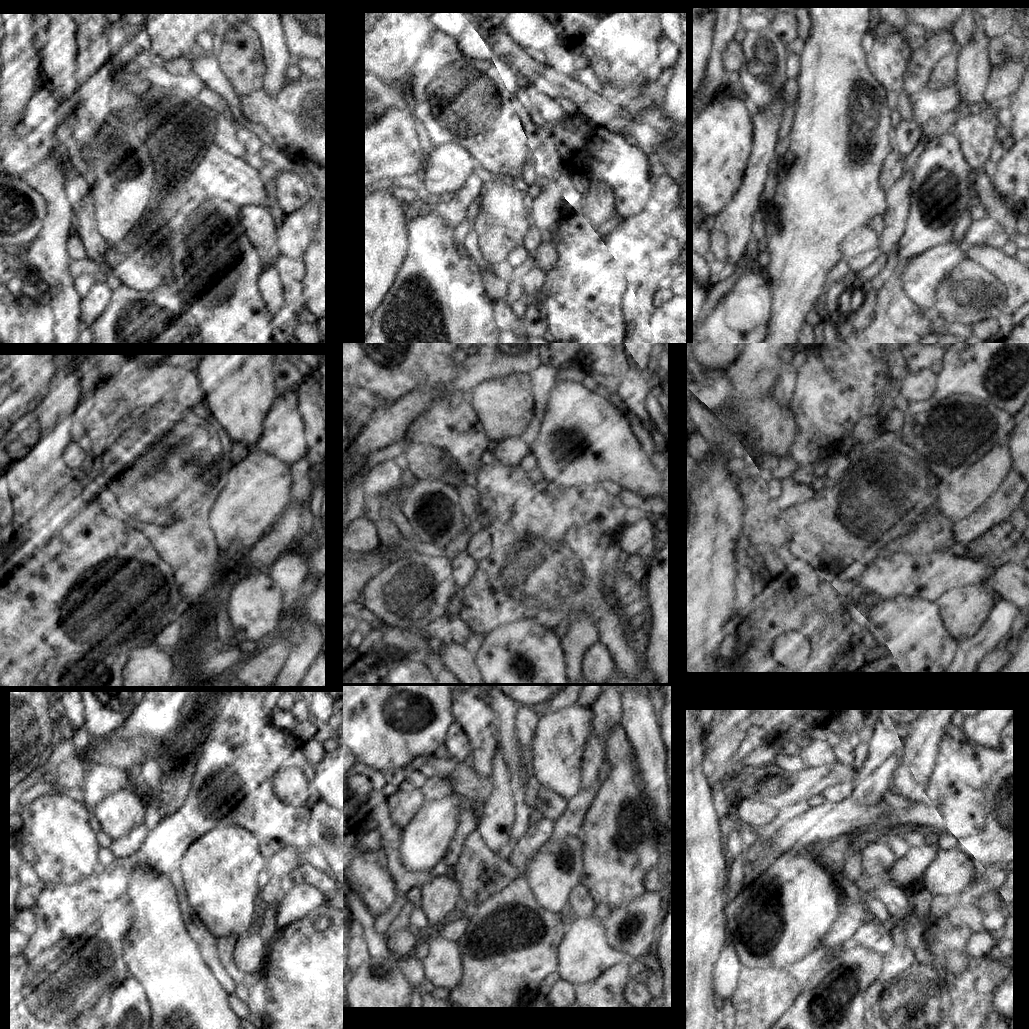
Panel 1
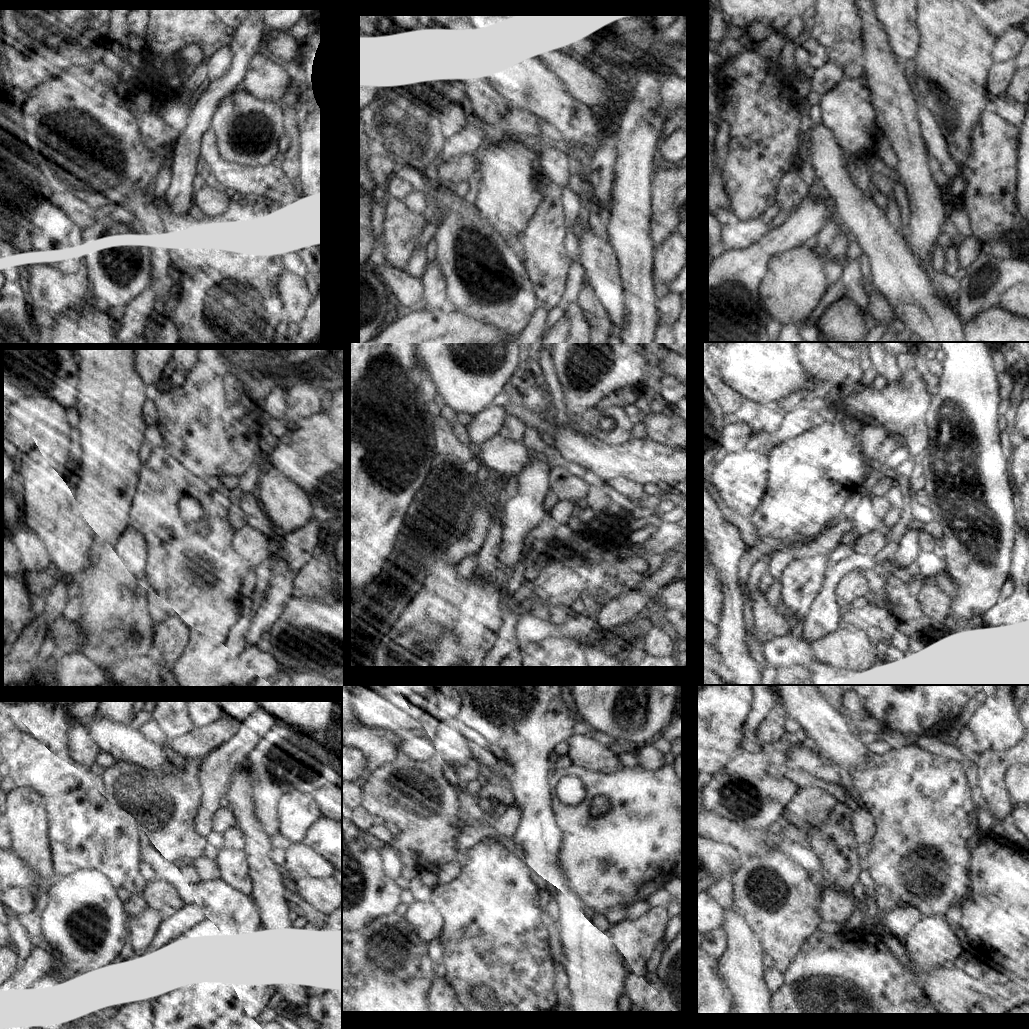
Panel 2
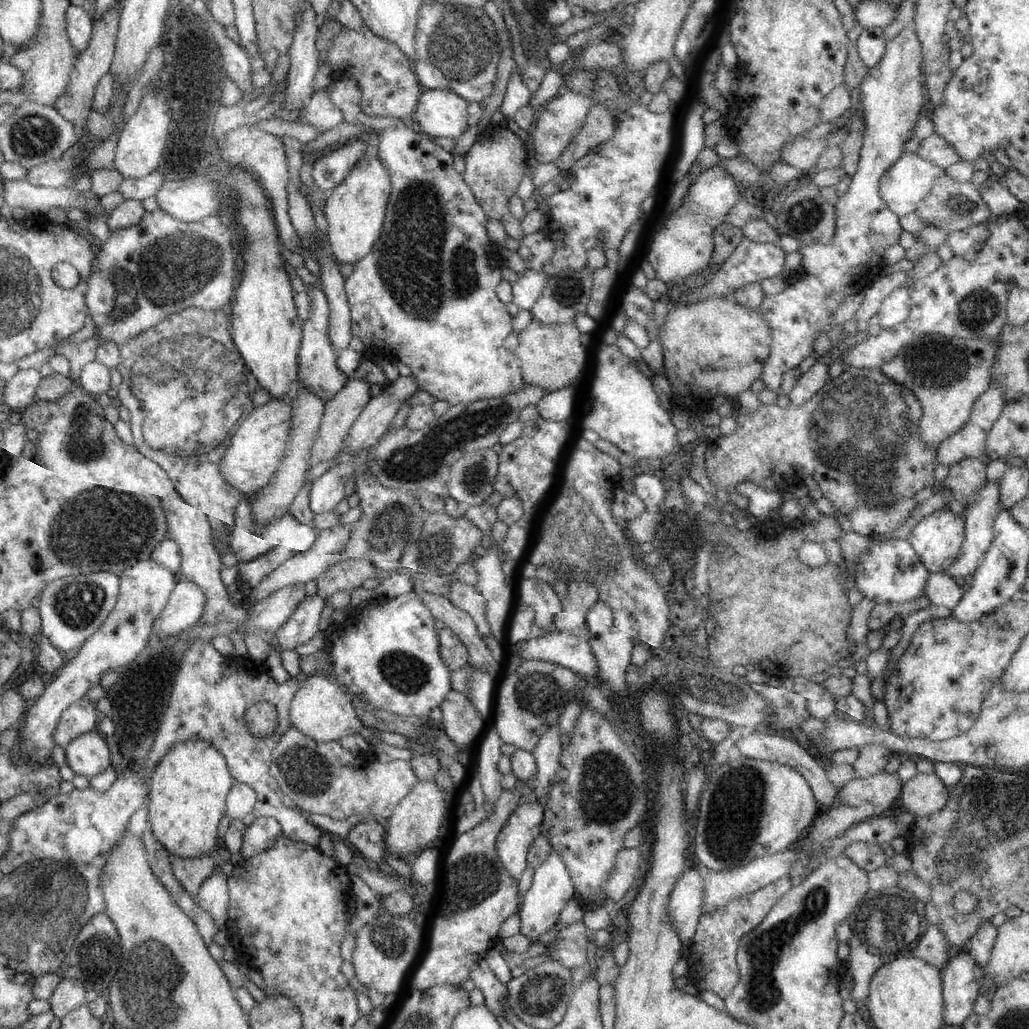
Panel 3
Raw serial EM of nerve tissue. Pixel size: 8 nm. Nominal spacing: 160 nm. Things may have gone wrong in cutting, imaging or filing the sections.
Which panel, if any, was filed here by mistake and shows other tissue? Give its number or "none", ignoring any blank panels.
none

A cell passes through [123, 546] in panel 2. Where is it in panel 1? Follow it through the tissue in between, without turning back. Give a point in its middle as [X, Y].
[127, 1022]

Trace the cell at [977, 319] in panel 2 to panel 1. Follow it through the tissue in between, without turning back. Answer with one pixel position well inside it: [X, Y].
[259, 489]

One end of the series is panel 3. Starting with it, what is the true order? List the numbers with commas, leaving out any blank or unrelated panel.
3, 1, 2

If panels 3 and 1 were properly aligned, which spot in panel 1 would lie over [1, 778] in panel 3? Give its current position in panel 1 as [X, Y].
[38, 851]

